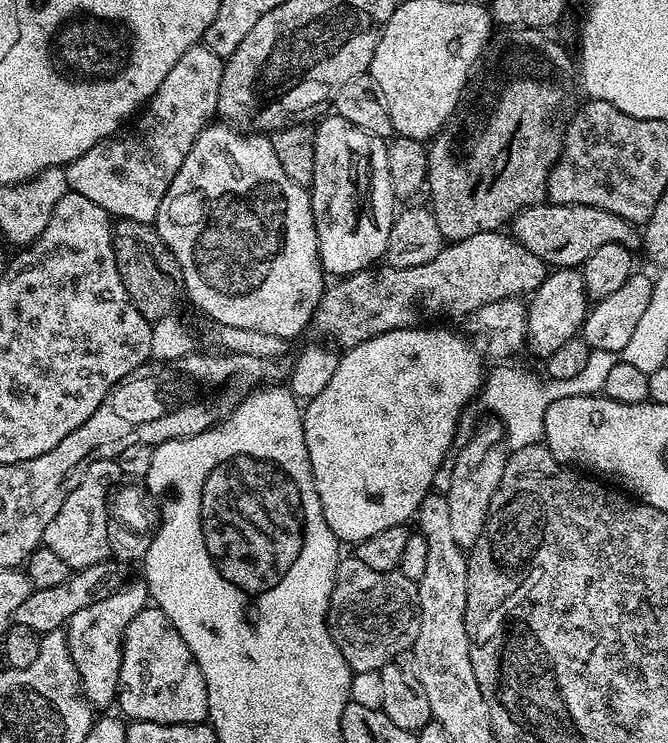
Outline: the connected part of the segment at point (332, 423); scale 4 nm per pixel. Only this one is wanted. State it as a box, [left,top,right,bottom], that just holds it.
[303,326,482,545]

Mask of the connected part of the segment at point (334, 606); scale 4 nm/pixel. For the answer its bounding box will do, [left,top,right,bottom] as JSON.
[328,554,419,673]

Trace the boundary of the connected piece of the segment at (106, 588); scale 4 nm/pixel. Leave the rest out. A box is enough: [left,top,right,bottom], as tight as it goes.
[14,558,121,634]

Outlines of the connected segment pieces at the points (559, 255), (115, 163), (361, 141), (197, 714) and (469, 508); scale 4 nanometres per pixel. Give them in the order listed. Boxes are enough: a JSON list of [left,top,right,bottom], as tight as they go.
[[510,202,642,269],[64,42,224,225],[310,114,398,278],[118,606,208,724],[446,418,509,550]]

